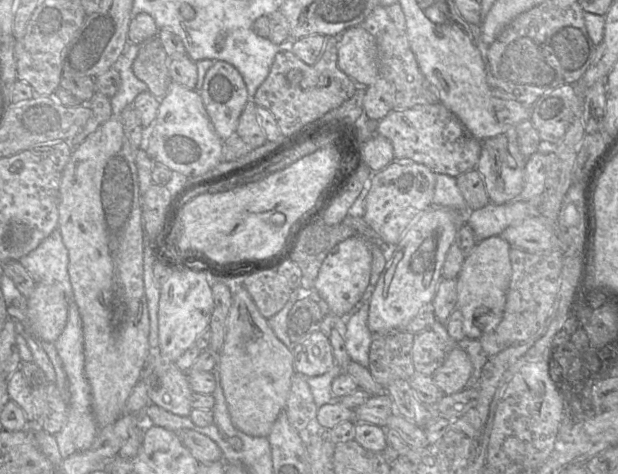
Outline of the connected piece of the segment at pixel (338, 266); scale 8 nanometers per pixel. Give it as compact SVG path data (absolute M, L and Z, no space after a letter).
M360 236L345 239L328 253L316 278L315 288L332 314L342 317L361 300L370 284L371 264L369 243Z

